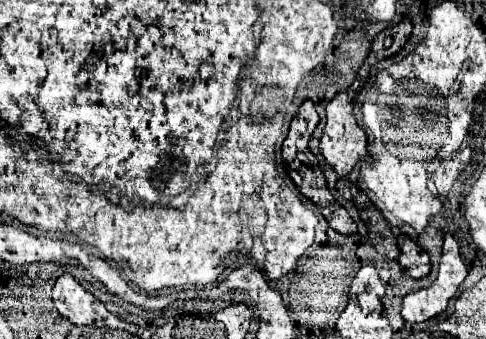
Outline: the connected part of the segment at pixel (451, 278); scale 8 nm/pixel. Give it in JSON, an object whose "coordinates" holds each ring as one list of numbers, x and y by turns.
{"coordinates":[[452,234,444,236,444,248,438,264,438,278,432,286,410,292,402,300,402,318,406,322,424,322,446,310,448,300,456,294,458,286,466,278,468,268,462,262,460,250]]}

